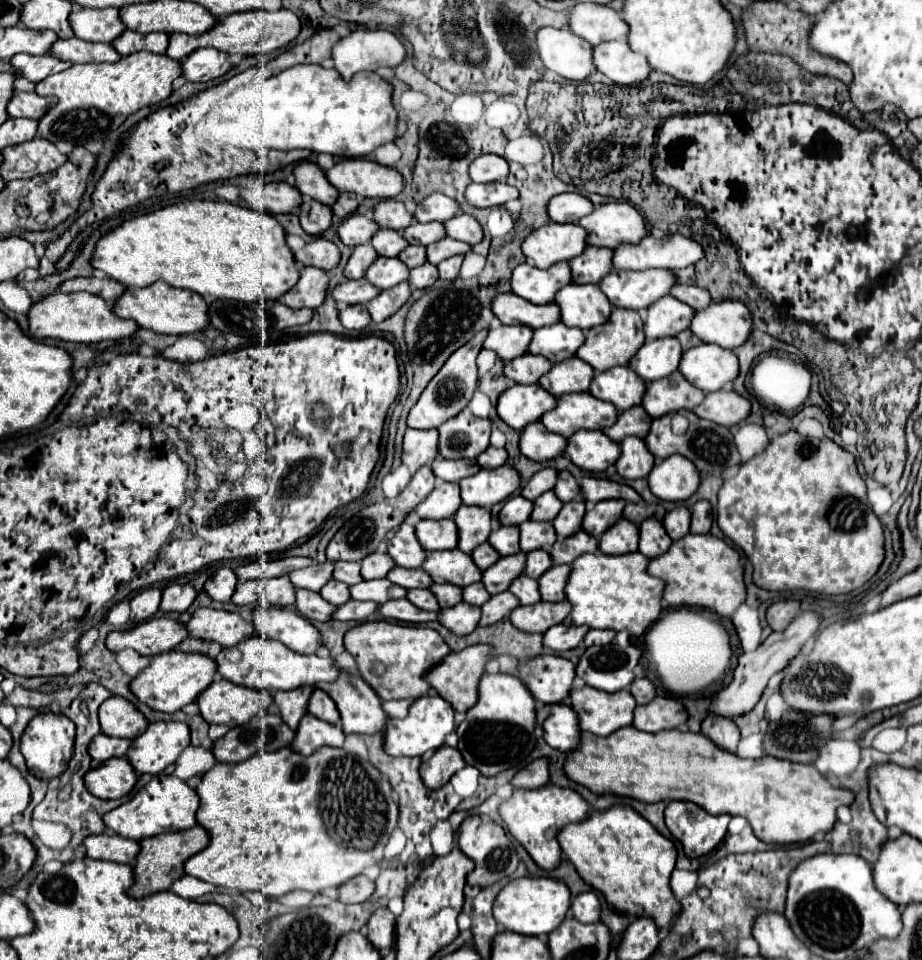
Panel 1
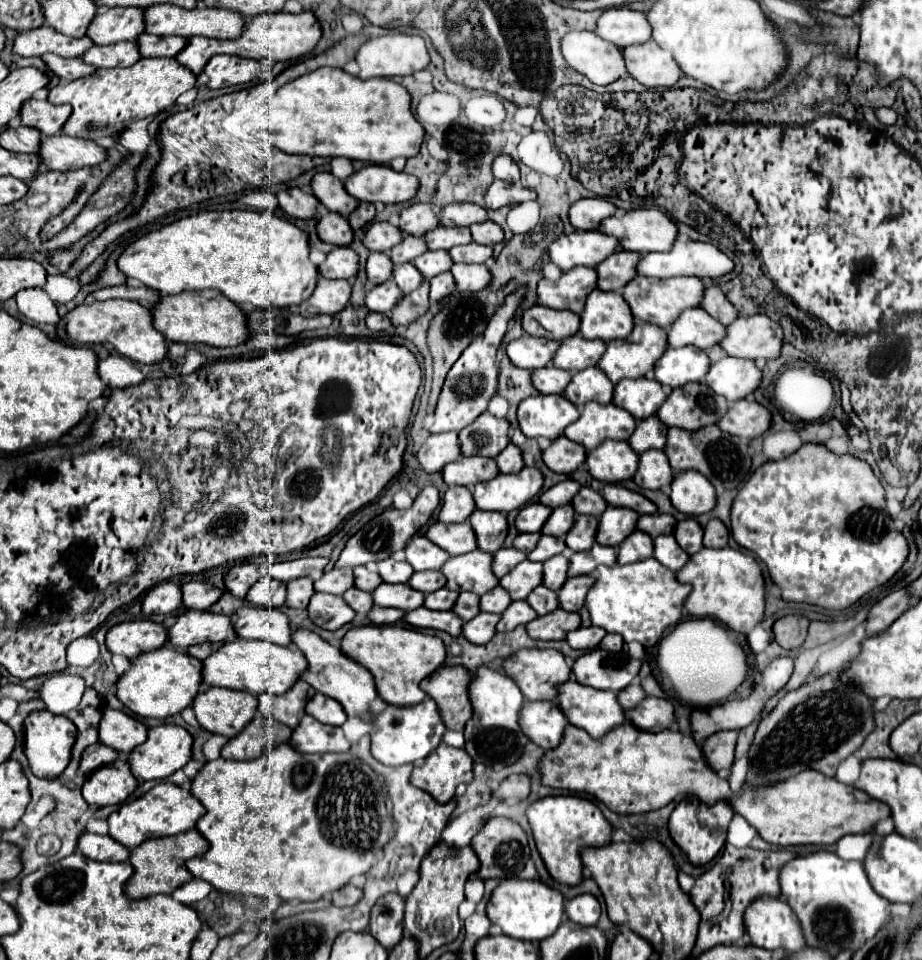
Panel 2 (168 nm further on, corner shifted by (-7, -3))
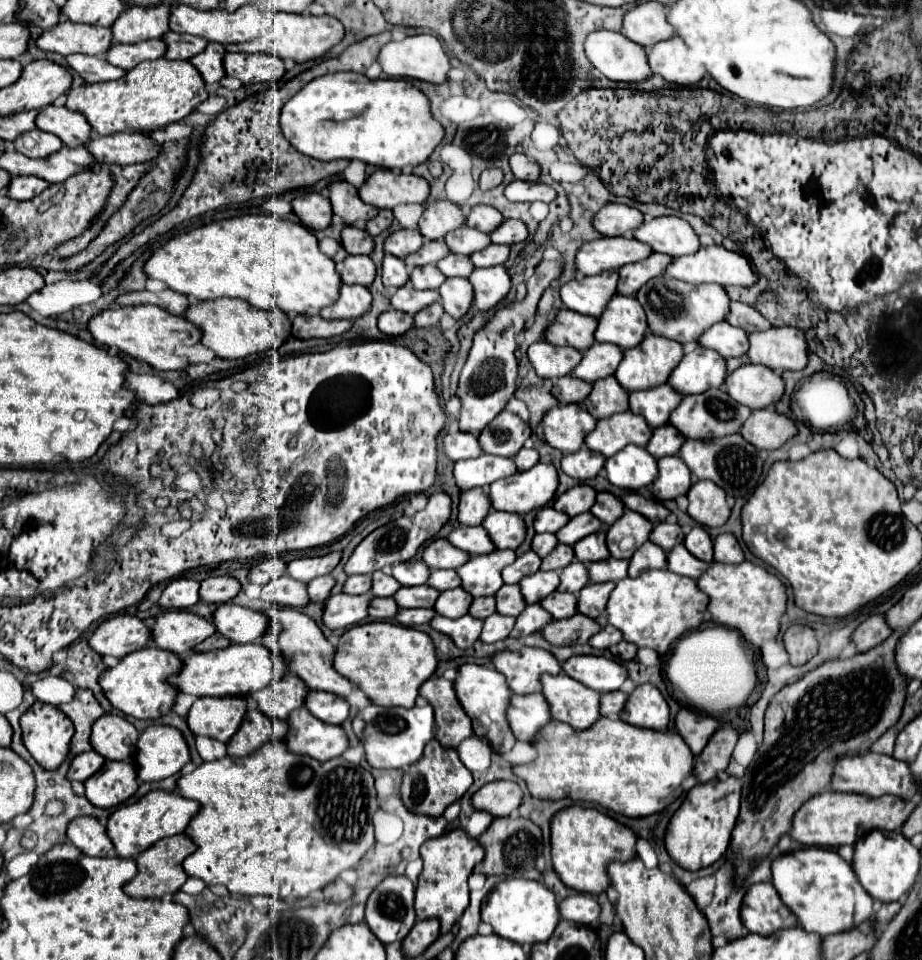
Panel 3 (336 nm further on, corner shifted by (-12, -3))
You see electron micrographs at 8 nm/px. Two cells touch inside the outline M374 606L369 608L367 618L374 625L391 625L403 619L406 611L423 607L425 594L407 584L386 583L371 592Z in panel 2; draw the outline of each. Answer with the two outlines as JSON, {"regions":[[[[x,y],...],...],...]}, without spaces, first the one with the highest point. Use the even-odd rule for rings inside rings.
{"regions":[[[[383,582],[371,592],[371,598],[374,606],[396,608],[406,612],[423,607],[425,594],[407,584]]],[[[373,606],[369,608],[367,618],[374,625],[391,625],[403,619],[405,612],[396,608]]]]}

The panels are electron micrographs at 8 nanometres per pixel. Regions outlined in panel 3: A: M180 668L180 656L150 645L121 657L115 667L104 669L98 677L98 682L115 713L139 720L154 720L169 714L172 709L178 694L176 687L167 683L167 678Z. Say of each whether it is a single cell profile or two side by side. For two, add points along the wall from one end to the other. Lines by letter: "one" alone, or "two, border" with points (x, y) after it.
A: one

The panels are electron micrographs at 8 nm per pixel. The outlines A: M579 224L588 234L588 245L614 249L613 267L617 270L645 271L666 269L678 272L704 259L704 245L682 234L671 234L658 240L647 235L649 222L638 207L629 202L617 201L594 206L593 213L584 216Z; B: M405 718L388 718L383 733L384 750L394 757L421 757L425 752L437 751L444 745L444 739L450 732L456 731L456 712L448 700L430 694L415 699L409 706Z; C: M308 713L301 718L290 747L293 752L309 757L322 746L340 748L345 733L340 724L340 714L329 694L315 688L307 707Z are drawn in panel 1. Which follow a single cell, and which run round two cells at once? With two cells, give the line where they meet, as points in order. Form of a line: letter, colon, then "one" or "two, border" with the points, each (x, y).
A: two, border (646, 237), (639, 243), (622, 243), (614, 249)
B: one
C: two, border (308, 713), (330, 723), (339, 724)

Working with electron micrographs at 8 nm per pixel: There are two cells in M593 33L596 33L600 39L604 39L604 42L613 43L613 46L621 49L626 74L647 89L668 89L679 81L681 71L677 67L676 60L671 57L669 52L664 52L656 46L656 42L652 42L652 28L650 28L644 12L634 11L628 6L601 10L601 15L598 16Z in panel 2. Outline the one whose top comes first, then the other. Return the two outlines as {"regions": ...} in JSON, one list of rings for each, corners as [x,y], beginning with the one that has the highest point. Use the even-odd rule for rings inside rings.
{"regions":[[[[621,6],[601,10],[593,33],[604,39],[604,42],[613,43],[613,46],[624,49],[629,45],[651,40],[652,28],[644,12]]],[[[652,40],[624,47],[624,49],[621,49],[621,54],[626,67],[626,74],[647,89],[668,89],[673,87],[680,79],[681,71],[677,67],[676,60],[671,57],[669,52],[664,52],[656,46],[656,42],[652,42]]]]}

